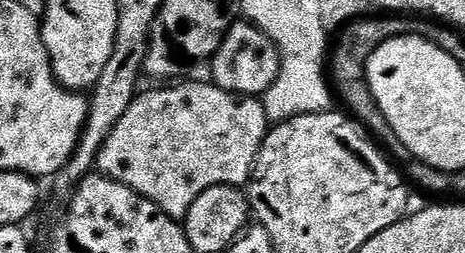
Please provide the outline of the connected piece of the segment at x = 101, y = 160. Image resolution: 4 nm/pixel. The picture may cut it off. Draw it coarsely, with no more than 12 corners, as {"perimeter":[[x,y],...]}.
{"perimeter":[[211,82],[137,94],[95,170],[182,221],[270,130]]}

